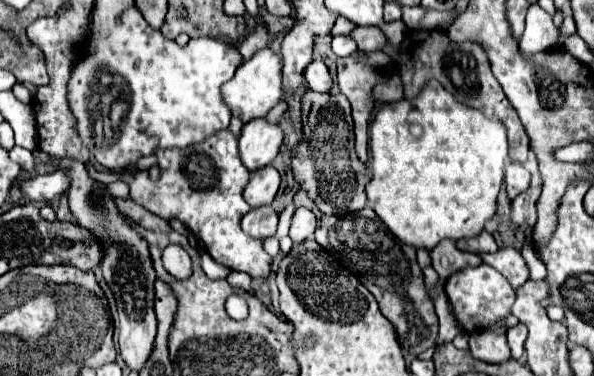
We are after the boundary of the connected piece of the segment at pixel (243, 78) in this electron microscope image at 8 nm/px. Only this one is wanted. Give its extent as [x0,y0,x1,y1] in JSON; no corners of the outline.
[221,48,283,124]

